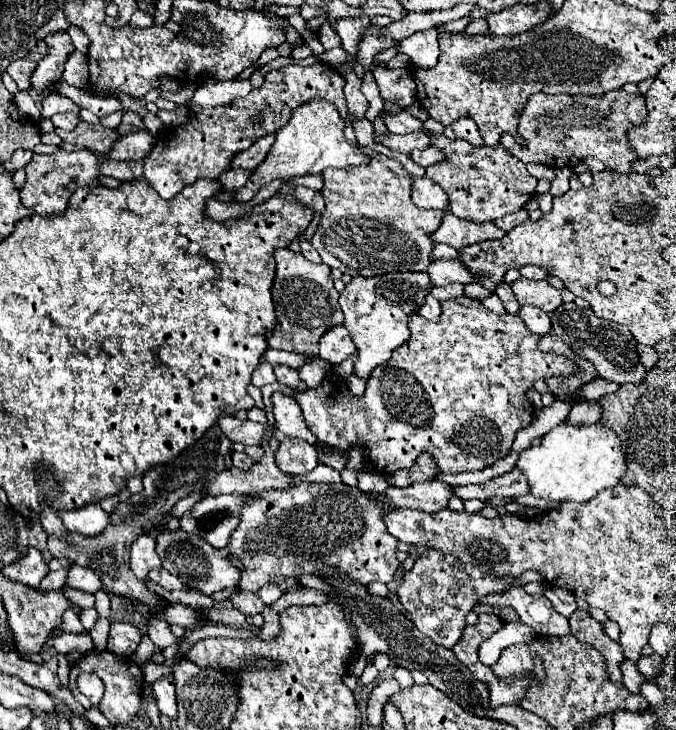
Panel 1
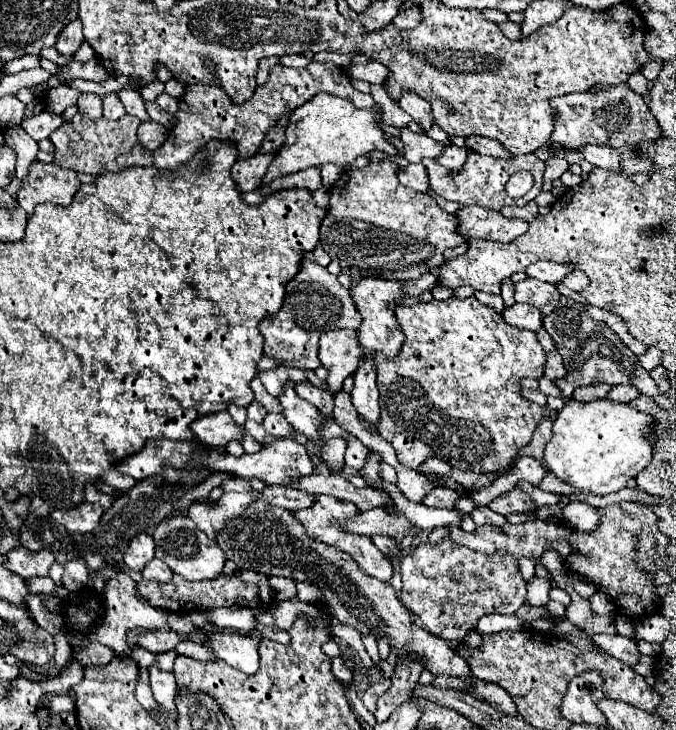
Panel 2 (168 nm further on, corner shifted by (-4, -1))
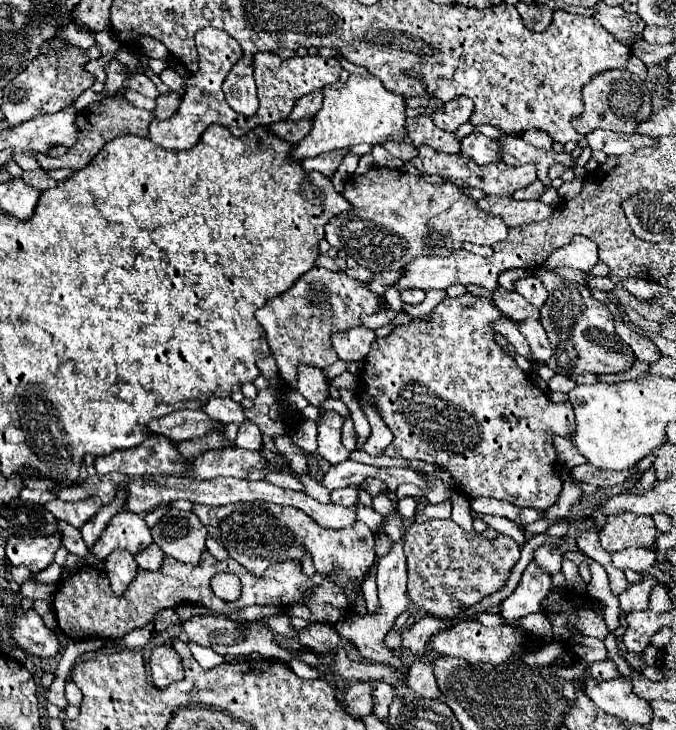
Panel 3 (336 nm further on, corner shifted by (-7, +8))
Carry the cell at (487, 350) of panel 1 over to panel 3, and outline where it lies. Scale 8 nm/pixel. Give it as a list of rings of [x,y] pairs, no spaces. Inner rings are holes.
[[[464,294],[458,298],[444,298],[432,312],[432,322],[424,322],[424,320],[412,320],[412,324],[394,328],[386,338],[378,338],[376,344],[372,344],[368,356],[364,358],[362,366],[360,366],[360,382],[364,386],[364,390],[360,392],[360,398],[364,402],[372,402],[376,412],[380,414],[380,418],[384,420],[384,424],[390,428],[390,432],[394,434],[394,440],[384,448],[386,456],[392,458],[406,458],[406,460],[422,460],[428,464],[436,464],[442,466],[444,470],[450,472],[450,476],[454,478],[456,488],[466,494],[468,498],[480,498],[480,496],[492,496],[498,500],[508,500],[516,506],[530,506],[530,508],[538,508],[538,510],[548,510],[550,506],[556,504],[560,492],[562,492],[562,480],[556,476],[556,468],[558,468],[558,454],[552,442],[552,436],[562,436],[568,438],[572,436],[574,428],[576,428],[576,418],[574,418],[574,410],[570,402],[564,404],[554,404],[536,384],[532,378],[528,378],[528,374],[524,374],[516,362],[494,342],[496,332],[490,328],[492,322],[500,320],[500,312],[496,312],[494,304],[490,298],[478,298],[472,294]]]

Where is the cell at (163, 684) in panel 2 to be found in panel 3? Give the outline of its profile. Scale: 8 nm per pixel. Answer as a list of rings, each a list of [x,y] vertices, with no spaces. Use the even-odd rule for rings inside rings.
[[[156,646],[150,656],[150,674],[152,674],[152,684],[158,688],[182,680],[184,666],[178,652],[172,646]]]

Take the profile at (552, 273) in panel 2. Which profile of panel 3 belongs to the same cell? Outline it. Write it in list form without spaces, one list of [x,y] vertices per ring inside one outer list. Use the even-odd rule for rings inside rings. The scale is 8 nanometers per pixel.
[[[574,236],[566,246],[554,250],[546,260],[546,268],[556,270],[560,266],[570,266],[576,270],[592,270],[598,262],[598,246],[586,236]]]

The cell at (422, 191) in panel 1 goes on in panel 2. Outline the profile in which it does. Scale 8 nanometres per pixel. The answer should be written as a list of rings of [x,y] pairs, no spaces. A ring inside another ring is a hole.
[[[409,163],[405,169],[399,171],[397,177],[399,177],[401,185],[405,185],[407,189],[411,189],[415,193],[431,193],[429,177],[425,173],[423,163]]]

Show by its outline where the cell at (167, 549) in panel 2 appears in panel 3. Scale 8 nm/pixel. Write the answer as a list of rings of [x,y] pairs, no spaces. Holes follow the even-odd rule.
[[[170,508],[152,528],[152,538],[160,550],[188,564],[200,564],[200,556],[206,550],[206,536],[206,528],[192,512],[180,512],[176,508]]]

